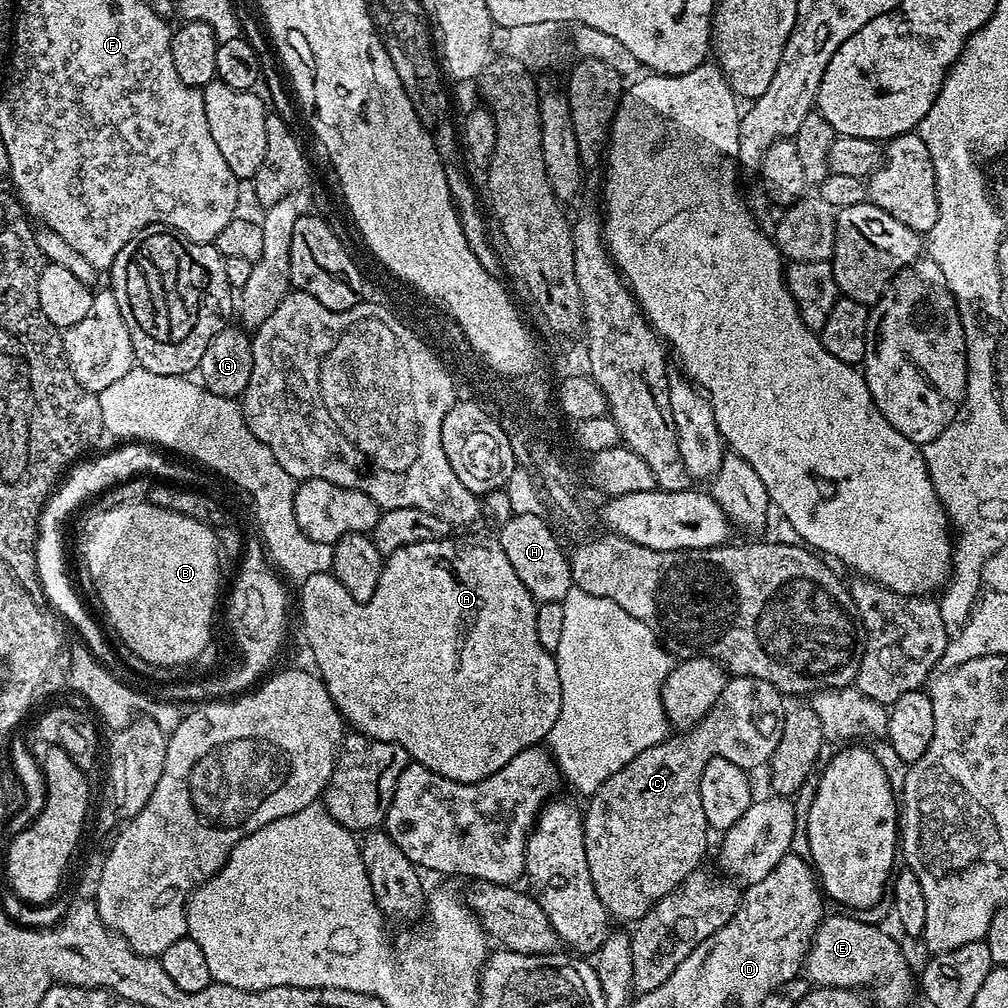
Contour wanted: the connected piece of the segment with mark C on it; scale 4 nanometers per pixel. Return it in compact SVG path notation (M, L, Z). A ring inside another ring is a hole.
M732 676L726 682L726 686L722 686L722 694L718 694L718 702L714 702L711 710L695 726L681 731L679 734L669 735L668 739L658 742L658 746L650 746L650 750L642 750L642 754L638 754L638 758L626 762L626 766L622 766L622 770L618 770L618 774L610 774L610 778L606 778L606 782L602 782L602 786L594 789L591 793L593 796L588 800L588 809L585 807L582 812L586 862L590 865L590 882L594 882L594 890L598 894L602 906L606 906L609 917L616 919L617 916L618 919L629 920L629 922L642 919L659 900L666 898L666 894L670 894L670 890L677 888L691 872L697 871L703 865L700 863L703 862L704 855L708 852L710 829L706 822L706 814L702 810L702 770L706 770L706 762L710 762L710 758L715 756L730 758L730 762L734 762L734 766L745 770L760 768L763 764L765 767L778 750L778 742L782 738L782 722L786 711L784 700L785 697L781 692L774 686L770 686L770 682L762 682L762 678Z

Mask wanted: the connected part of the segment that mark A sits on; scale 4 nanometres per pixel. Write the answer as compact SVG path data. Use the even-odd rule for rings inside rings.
M492 535L460 536L454 540L449 538L434 542L414 542L414 546L402 546L402 550L394 550L394 554L387 556L384 561L374 598L370 598L365 604L355 600L331 571L310 574L298 584L300 624L304 627L304 640L312 651L312 660L316 663L315 671L323 680L341 716L355 731L387 744L402 746L409 758L434 770L434 774L442 774L442 778L469 784L490 778L490 774L502 770L502 766L506 766L506 762L510 762L514 754L522 754L522 750L537 747L541 742L547 741L554 722L558 722L558 710L562 710L562 682L558 682L555 655L545 650L542 642L538 642L537 602L530 590L522 586L518 574L514 574L514 566L510 566L506 559L499 539Z

